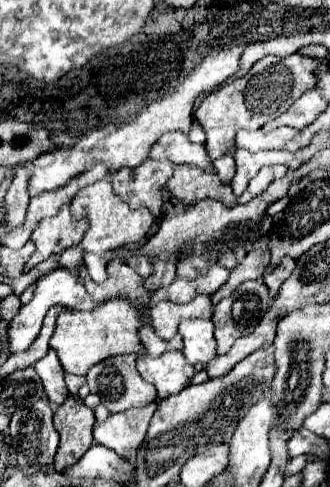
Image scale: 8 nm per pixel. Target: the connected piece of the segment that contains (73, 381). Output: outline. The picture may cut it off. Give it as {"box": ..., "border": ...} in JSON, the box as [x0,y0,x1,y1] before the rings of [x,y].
{"box":[64,374,86,396],"border":[[[64,374],[64,380],[66,380],[66,386],[68,386],[70,394],[74,394],[74,396],[78,396],[80,386],[86,382],[84,376],[76,376],[76,374]]]}

